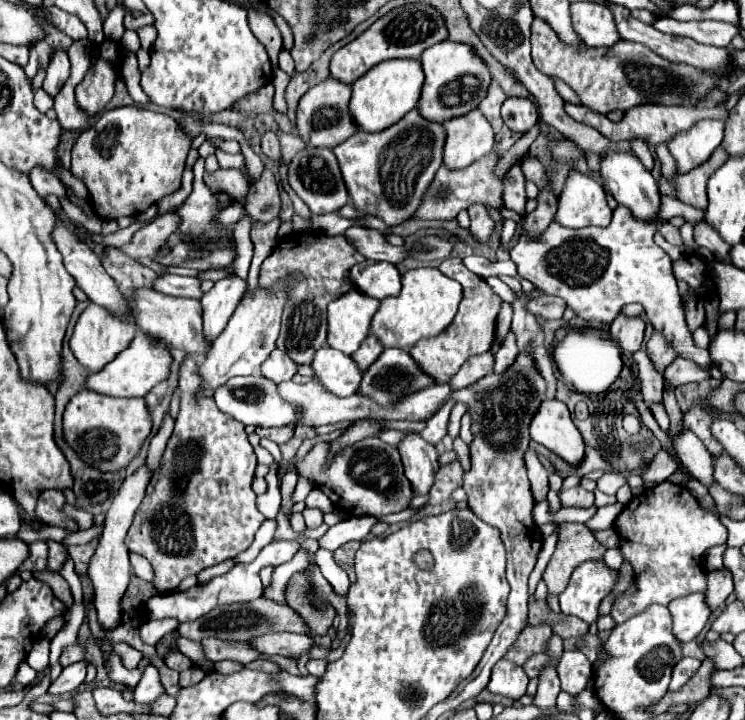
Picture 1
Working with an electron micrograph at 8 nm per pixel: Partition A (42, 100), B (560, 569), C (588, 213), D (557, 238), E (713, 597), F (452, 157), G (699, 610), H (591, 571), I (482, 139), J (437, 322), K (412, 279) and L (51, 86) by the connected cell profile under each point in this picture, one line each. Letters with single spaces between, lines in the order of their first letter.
A
B
C
D
E
F I
G
H
J K
L

